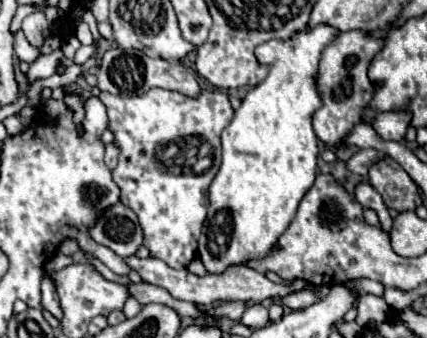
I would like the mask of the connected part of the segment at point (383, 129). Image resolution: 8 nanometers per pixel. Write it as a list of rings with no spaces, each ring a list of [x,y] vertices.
[[[377,111],[371,127],[383,141],[403,141],[411,123],[411,111]]]

